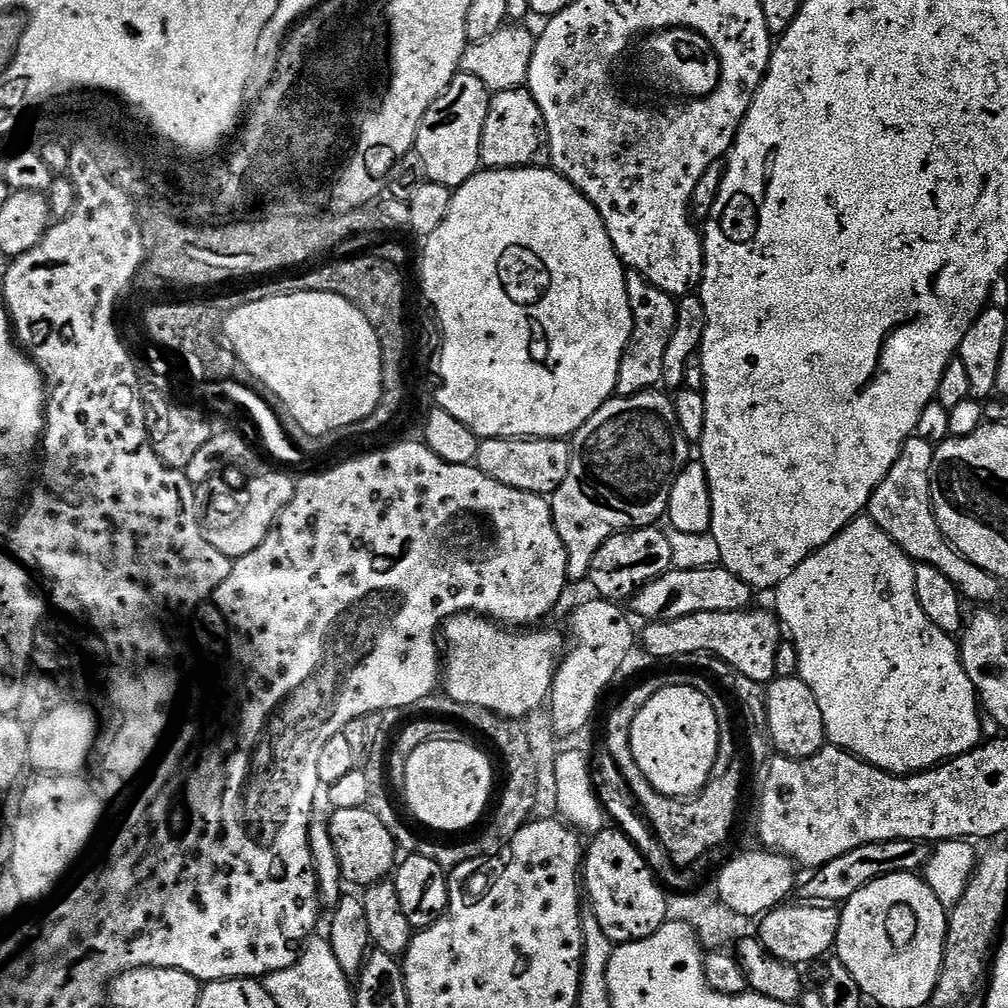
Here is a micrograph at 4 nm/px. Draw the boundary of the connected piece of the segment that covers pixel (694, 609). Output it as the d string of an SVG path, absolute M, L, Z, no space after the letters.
M715 566L704 569L678 569L664 576L659 576L654 582L650 582L641 592L636 593L630 601L633 613L645 616L645 621L673 620L674 618L686 618L690 614L730 614L742 612L749 607L748 604L754 596L754 589L742 578L730 574L723 566Z

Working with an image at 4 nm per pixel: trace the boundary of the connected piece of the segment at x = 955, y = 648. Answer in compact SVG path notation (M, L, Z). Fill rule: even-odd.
M861 514L855 520L851 520L833 540L826 542L826 546L810 553L774 589L775 615L782 621L787 635L798 650L800 679L806 682L806 686L810 686L810 690L814 690L814 698L818 698L818 706L822 706L822 718L826 722L828 735L827 743L859 756L867 764L872 764L884 772L895 772L898 776L907 776L937 767L945 760L966 754L982 740L980 736L982 705L976 695L974 682L970 682L970 674L966 674L964 663L960 660L959 643L942 630L938 630L938 626L934 626L930 618L926 618L926 613L922 611L922 605L918 602L918 594L914 590L915 573L916 564L893 542L890 534L886 534L886 530L878 527L867 515Z

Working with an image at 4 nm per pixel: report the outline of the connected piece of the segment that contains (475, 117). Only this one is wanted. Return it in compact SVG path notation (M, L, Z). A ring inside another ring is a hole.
M461 70L450 82L450 86L446 86L444 93L423 109L424 117L418 126L414 151L422 154L429 180L455 190L461 188L469 178L481 171L482 126L486 126L489 99L490 93L487 86L478 78L474 78L472 71Z

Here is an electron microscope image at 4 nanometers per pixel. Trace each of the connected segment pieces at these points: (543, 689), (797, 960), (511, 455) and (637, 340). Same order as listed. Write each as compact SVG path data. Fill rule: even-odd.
M461 614L453 616L442 628L442 636L448 639L448 648L446 644L446 692L447 695L460 703L473 703L474 706L486 707L486 709L495 712L500 718L528 718L535 708L545 707L546 701L551 697L553 680L556 677L558 661L561 659L560 647L564 640L560 636L555 636L552 632L536 632L540 630L509 630L505 625L479 614Z
M785 902L779 908L759 917L760 945L773 956L787 964L805 966L811 960L824 956L828 951L837 947L840 939L840 913L839 907L830 904L814 904L811 902Z
M490 436L480 441L480 449L474 461L490 478L523 492L551 494L566 478L572 461L572 449L567 439L538 440L535 438L513 438Z
M629 271L626 275L626 294L632 311L632 337L620 363L616 396L634 396L655 389L663 381L666 366L666 346L674 338L677 297L663 292L642 274Z

